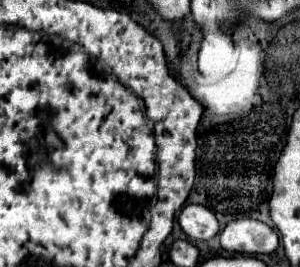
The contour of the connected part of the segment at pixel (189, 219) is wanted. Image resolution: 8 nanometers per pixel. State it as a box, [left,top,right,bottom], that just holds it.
[178,205,220,241]

